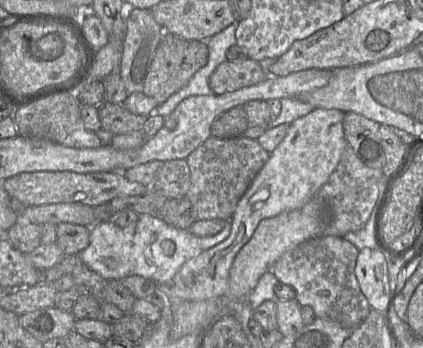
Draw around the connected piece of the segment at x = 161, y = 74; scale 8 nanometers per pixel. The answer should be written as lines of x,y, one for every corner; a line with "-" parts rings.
164,32
144,84
144,94
154,98
158,104
165,102
188,84
195,73
207,64
208,58
209,51
205,41
186,40

